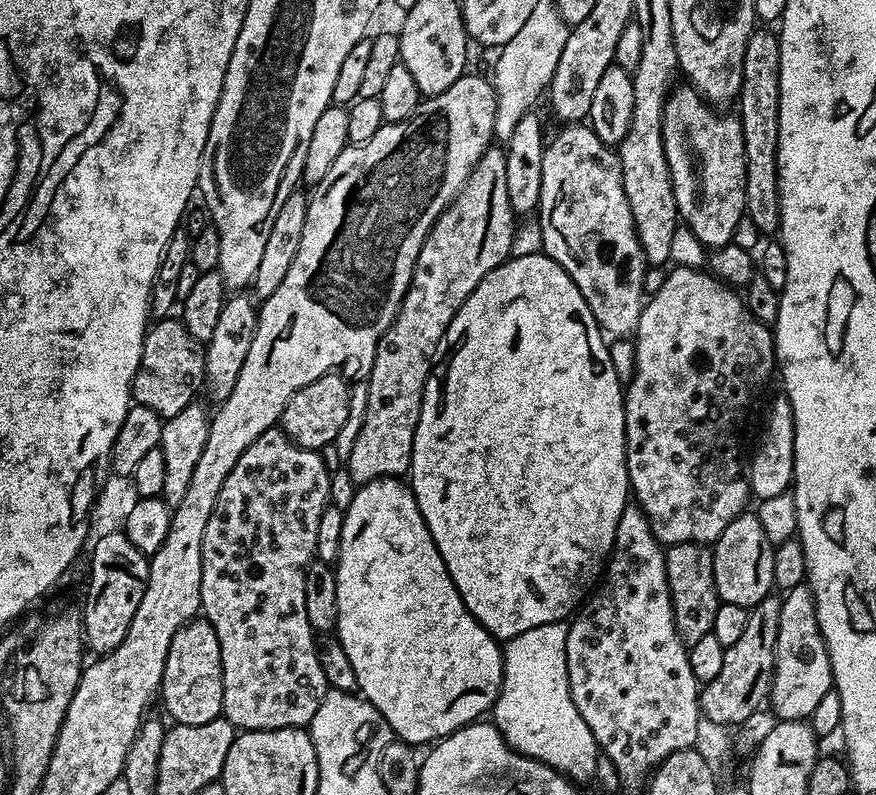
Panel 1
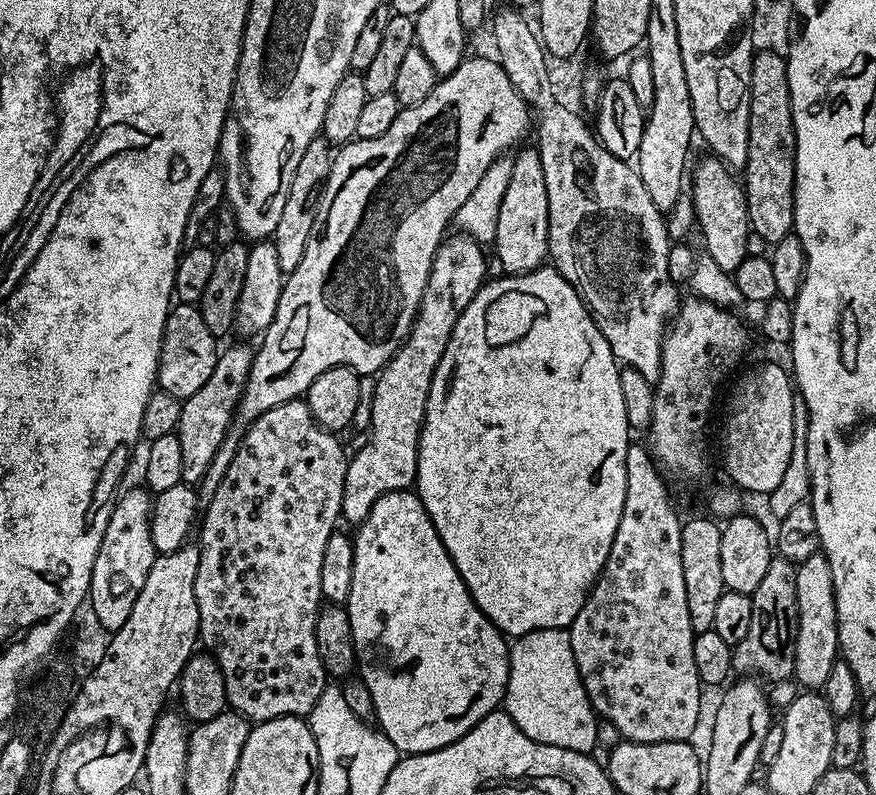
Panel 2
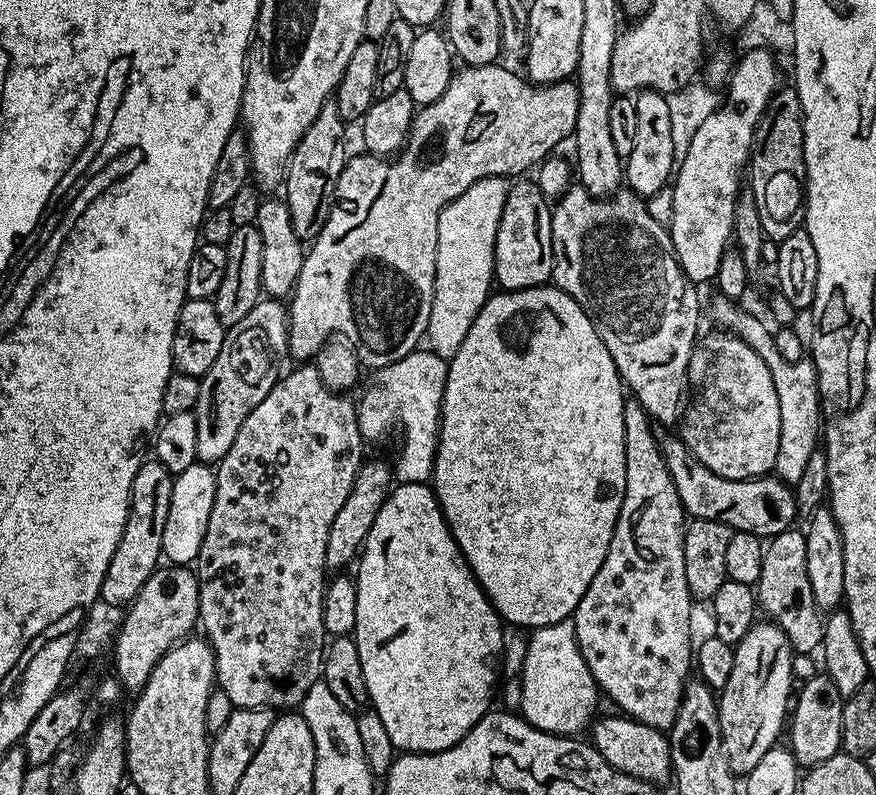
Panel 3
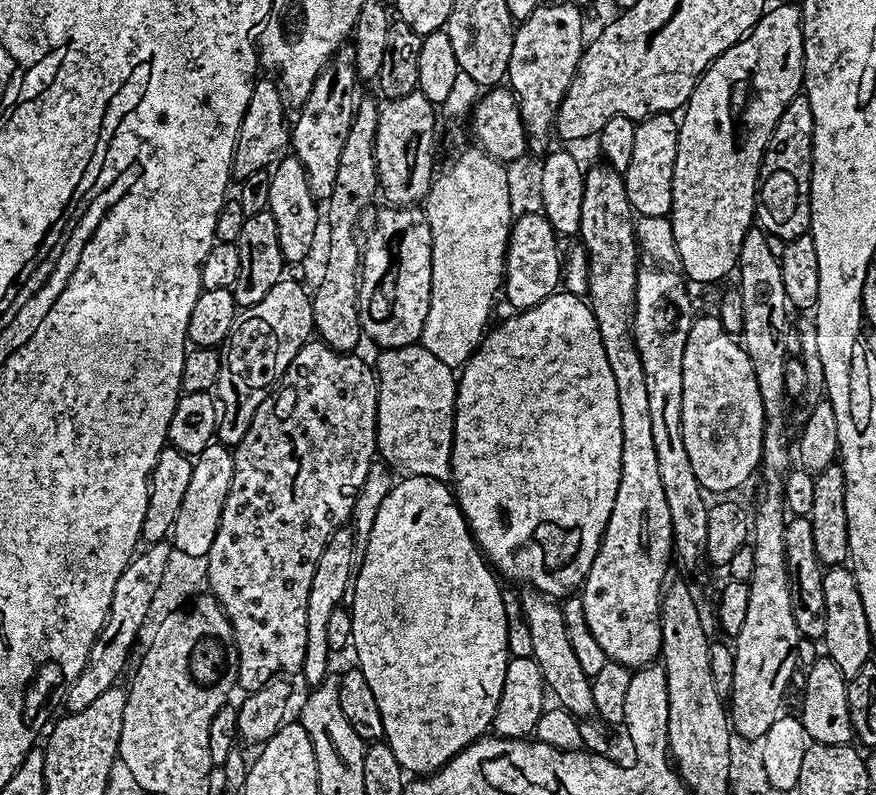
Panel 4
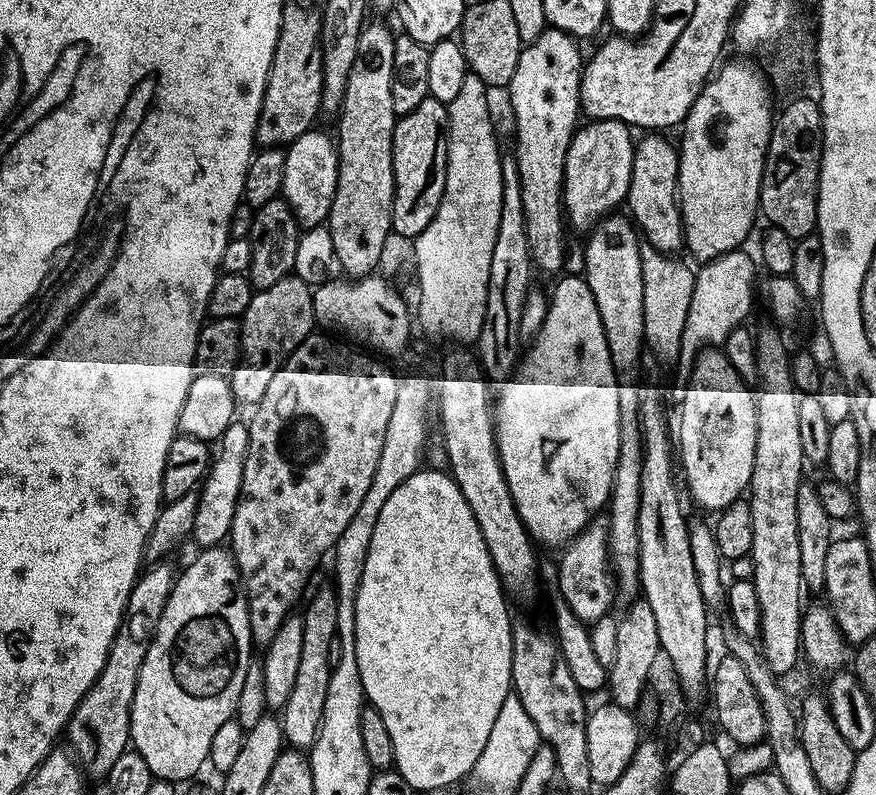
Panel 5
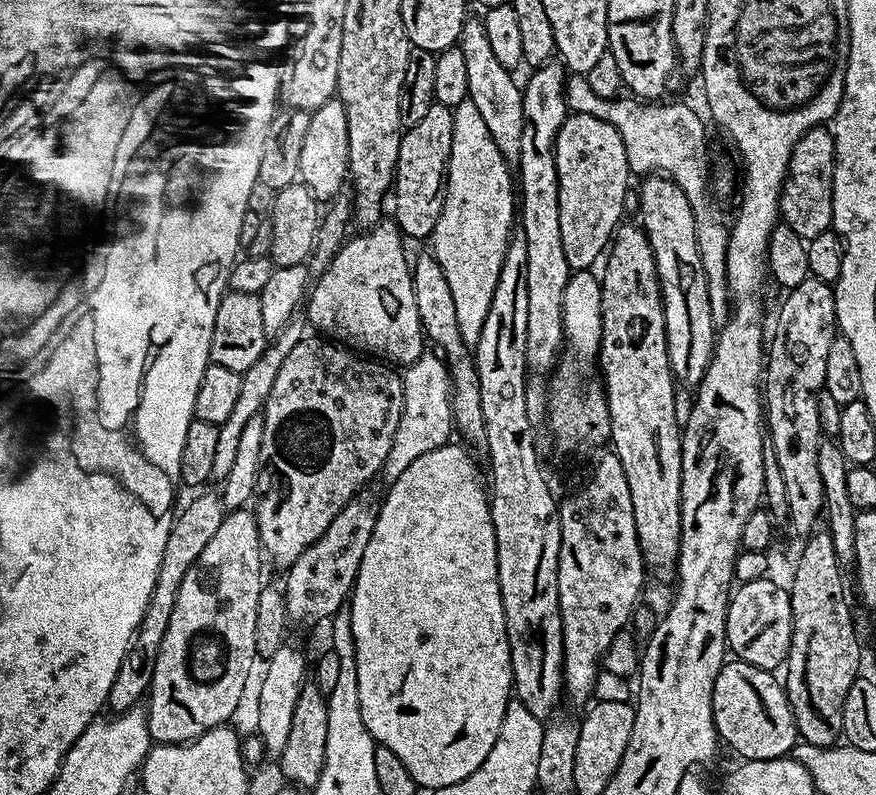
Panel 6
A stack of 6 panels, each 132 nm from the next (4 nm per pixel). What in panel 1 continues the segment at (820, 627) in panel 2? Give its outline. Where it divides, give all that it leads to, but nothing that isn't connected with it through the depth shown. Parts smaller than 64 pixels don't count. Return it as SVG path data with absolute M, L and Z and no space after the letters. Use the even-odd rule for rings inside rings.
M807 583L799 584L783 593L780 602L780 617L778 618L778 642L776 643L776 665L772 671L772 686L770 689L770 708L780 720L807 721L812 711L826 698L826 694L833 691L832 667L824 640L820 637L820 627L816 617L816 607L812 591Z

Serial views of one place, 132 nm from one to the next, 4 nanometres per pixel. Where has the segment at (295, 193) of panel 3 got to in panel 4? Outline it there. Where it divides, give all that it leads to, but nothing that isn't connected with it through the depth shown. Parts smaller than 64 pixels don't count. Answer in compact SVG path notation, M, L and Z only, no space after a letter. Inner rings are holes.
M351 46L339 48L336 55L328 61L328 65L321 70L310 94L299 105L300 112L290 124L290 152L302 162L302 170L306 170L306 182L310 182L310 190L317 201L326 202L332 197L334 182L338 178L338 166L342 162L342 149L346 147L346 134L350 134L350 126L354 122L358 95L356 96L356 63L354 62L354 50Z

